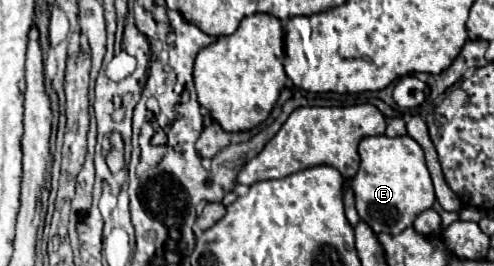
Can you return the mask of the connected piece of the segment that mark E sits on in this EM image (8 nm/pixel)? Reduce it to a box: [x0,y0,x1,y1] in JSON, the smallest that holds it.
[351,134,435,234]

